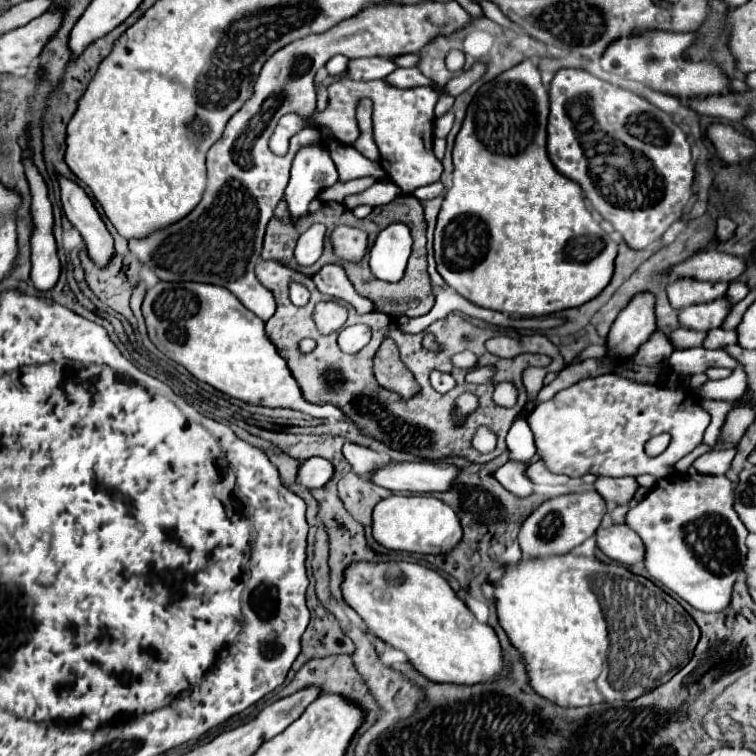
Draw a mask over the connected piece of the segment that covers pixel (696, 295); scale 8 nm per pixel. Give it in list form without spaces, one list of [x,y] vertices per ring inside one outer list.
[[[678,278],[678,282],[670,282],[666,286],[668,300],[672,308],[686,308],[698,302],[710,302],[724,296],[728,284],[722,282],[698,282],[696,278]]]

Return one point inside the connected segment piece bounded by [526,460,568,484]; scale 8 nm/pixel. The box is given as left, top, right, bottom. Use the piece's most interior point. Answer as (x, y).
(537, 472)

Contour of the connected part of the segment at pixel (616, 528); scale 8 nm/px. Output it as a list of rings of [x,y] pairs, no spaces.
[[[612,524],[600,528],[596,532],[596,540],[598,548],[614,562],[622,566],[644,564],[646,546],[642,546],[642,538],[638,538],[638,534],[634,534],[634,530],[630,530],[626,524]]]

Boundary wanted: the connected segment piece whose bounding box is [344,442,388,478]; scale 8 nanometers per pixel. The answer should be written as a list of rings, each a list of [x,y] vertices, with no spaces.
[[[350,442],[344,444],[344,456],[350,462],[352,470],[358,476],[362,476],[362,478],[370,478],[374,468],[384,466],[386,460],[388,460],[386,456],[382,456],[382,454],[370,450],[370,448],[364,448],[364,446],[358,446],[358,444],[350,444]]]

